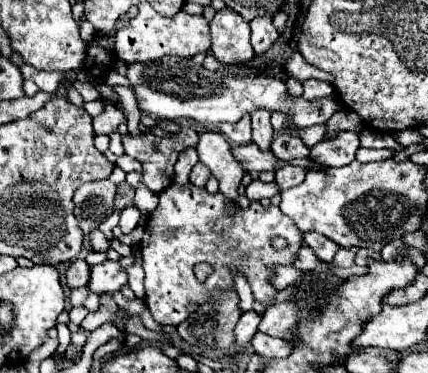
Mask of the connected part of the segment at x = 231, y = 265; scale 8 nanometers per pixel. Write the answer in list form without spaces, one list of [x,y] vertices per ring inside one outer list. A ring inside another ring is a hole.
[[[171,183],[159,193],[159,205],[149,215],[145,235],[139,243],[145,269],[145,305],[155,321],[179,325],[201,307],[201,303],[207,303],[213,297],[213,291],[235,291],[233,273],[239,271],[247,277],[253,299],[261,307],[269,307],[279,293],[271,283],[275,269],[281,265],[293,267],[301,243],[303,235],[297,231],[293,219],[283,215],[275,205],[263,207],[259,201],[251,201],[249,207],[243,209],[221,191],[213,195],[205,187]],[[231,209],[235,209],[235,213],[229,213]],[[273,235],[285,237],[289,247],[275,251],[271,247]],[[201,261],[213,267],[213,273],[203,283],[197,281],[193,273],[193,267]]]

